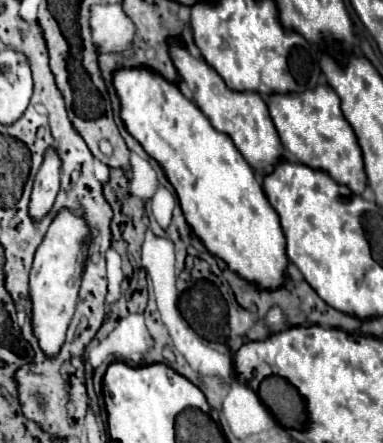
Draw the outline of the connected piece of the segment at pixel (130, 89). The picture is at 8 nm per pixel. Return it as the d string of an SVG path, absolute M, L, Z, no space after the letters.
M149 66L137 68L119 68L113 72L113 86L121 104L121 120L127 132L143 146L143 150L161 164L167 180L175 188L183 216L193 232L201 238L207 250L213 256L219 256L235 270L241 278L255 282L259 288L275 288L285 278L287 254L285 254L285 236L279 224L279 214L271 208L261 182L255 180L251 166L239 154L227 134L219 134L209 118L181 94L181 90L157 74Z

